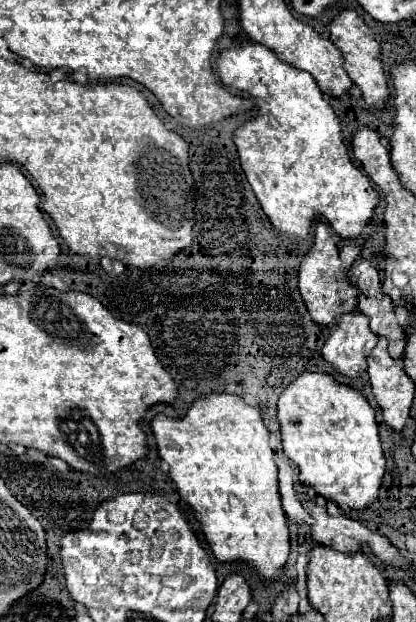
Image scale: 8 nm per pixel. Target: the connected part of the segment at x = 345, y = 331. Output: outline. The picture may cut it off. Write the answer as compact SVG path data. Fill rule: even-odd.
M361 312L345 314L341 324L327 332L327 342L321 350L323 358L343 376L359 378L367 370L367 358L377 344L369 328L369 318Z

